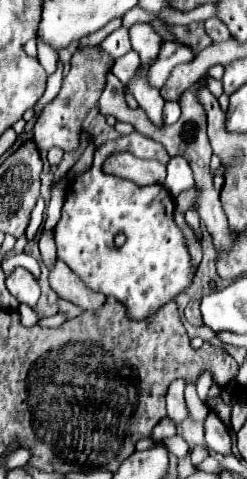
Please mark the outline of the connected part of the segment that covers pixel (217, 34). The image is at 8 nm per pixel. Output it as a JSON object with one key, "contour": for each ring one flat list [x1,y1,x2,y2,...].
{"contour":[[209,18,205,22,205,30,211,34,213,40,227,40,231,36,229,30,227,30,227,26,219,18]]}

